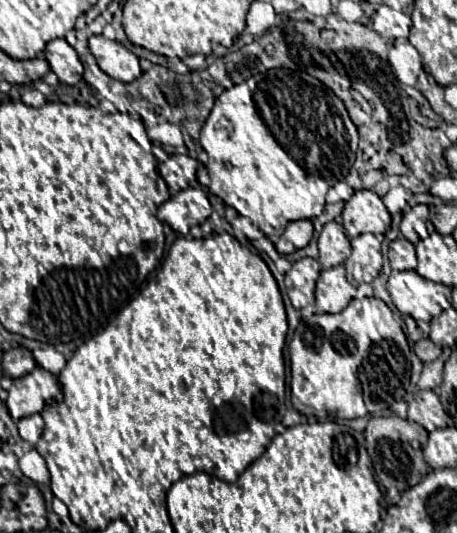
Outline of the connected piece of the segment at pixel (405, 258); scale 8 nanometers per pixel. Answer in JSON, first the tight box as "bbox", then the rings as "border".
{"bbox":[389,237,417,271],"border":[[[399,237],[389,243],[389,261],[391,269],[397,271],[409,271],[417,267],[417,257],[415,257],[415,247],[409,243],[405,237]]]}

